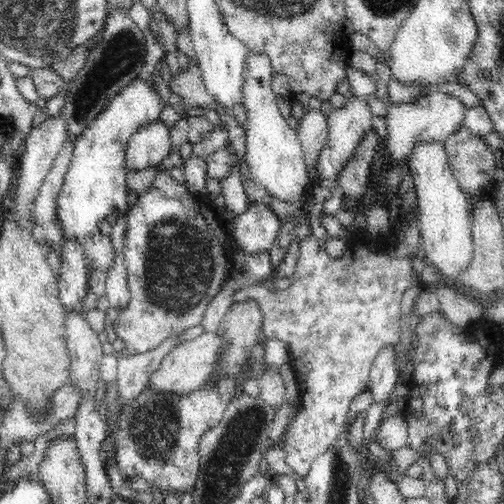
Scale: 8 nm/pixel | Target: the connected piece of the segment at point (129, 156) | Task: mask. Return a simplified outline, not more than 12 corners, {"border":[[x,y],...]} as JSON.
{"border":[[146,124],[130,136],[127,170],[142,170],[172,150],[169,128]]}

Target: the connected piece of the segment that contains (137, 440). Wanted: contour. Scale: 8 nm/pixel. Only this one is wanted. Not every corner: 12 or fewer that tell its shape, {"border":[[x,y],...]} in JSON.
{"border":[[240,381],[187,396],[148,386],[121,409],[115,458],[127,478],[179,498],[201,436]]}

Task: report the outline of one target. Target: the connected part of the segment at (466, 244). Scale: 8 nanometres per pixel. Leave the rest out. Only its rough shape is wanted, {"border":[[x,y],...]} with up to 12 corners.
{"border":[[445,141],[416,142],[421,254],[450,280],[473,256],[472,197]]}

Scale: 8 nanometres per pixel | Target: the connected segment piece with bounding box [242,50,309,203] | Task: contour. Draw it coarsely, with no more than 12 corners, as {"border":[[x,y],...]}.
{"border":[[265,52],[244,66],[245,161],[270,196],[294,203],[309,176],[283,118]]}

